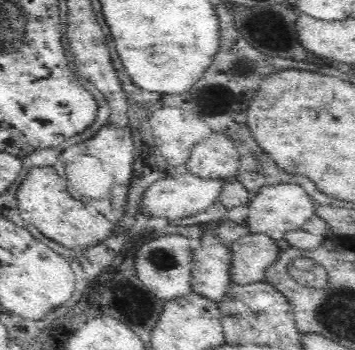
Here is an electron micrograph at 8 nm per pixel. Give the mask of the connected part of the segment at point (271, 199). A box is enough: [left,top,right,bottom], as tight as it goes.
[244,183,314,241]

